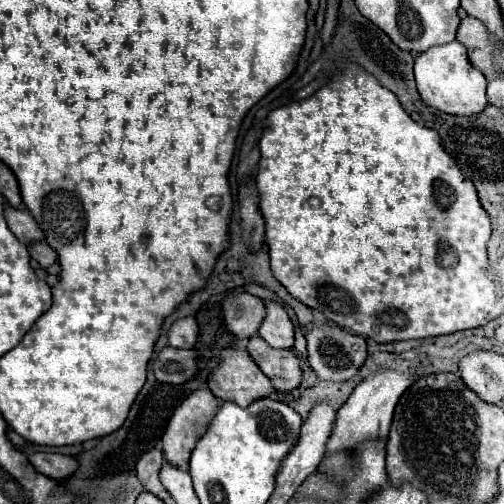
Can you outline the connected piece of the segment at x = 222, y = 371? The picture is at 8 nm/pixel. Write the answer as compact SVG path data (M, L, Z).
M228 348L222 352L220 366L212 372L208 382L212 394L224 402L236 402L246 408L258 398L268 398L274 390L272 382L254 364L246 350Z

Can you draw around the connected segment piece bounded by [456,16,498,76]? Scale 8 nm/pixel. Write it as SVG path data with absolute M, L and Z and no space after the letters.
M466 16L458 28L456 40L460 40L468 48L468 58L476 68L484 70L486 76L498 74L498 70L492 64L494 46L490 44L490 34L480 20Z

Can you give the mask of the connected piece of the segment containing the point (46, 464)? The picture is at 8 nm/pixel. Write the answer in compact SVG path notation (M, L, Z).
M36 452L30 456L30 462L38 472L54 480L64 480L78 470L78 460L74 456L64 456L54 452Z

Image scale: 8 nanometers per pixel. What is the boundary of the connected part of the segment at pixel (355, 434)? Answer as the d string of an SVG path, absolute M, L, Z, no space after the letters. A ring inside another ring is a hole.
M380 370L368 376L360 386L354 388L348 402L336 412L336 428L332 428L332 440L328 440L328 452L332 452L332 448L344 448L344 444L360 444L364 436L384 436L388 440L394 408L402 392L412 382L414 382L412 374L402 374L394 370Z

